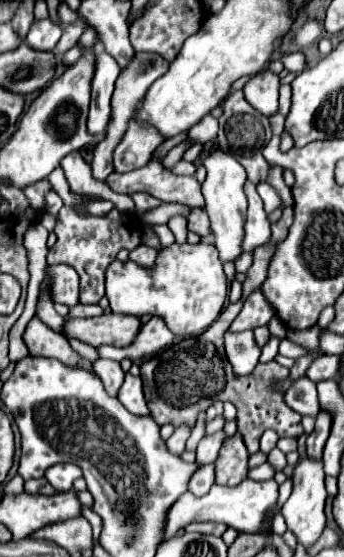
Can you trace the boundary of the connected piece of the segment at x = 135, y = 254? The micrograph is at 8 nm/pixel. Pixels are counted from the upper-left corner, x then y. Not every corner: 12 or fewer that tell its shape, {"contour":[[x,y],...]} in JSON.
{"contour":[[145,244],[131,250],[129,258],[141,266],[153,266],[157,250]]}

